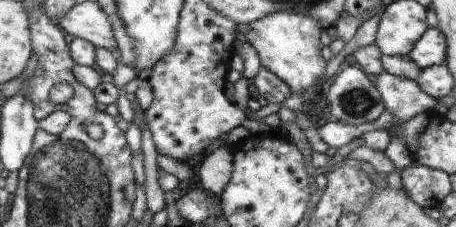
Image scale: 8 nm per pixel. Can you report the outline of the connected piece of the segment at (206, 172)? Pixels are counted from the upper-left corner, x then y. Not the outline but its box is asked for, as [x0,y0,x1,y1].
[198,146,233,198]

